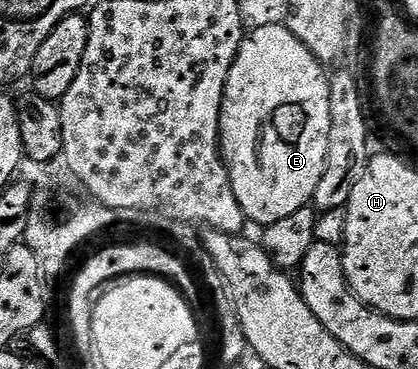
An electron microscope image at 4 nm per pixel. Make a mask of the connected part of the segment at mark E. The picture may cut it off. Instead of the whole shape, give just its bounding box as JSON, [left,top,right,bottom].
[219,25,331,228]

